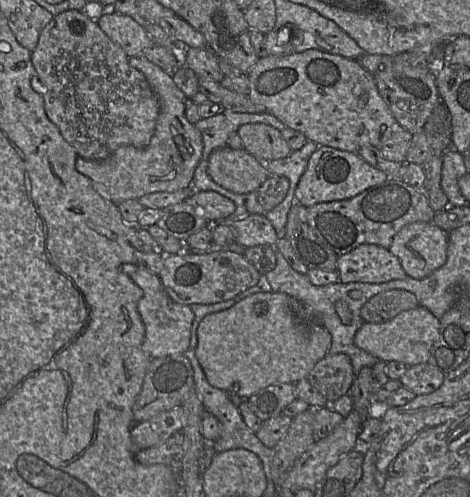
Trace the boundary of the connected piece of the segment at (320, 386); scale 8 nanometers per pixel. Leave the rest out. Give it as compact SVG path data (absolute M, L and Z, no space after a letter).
M344 353L327 354L317 362L307 375L306 379L308 379L309 382L318 389L329 403L334 402L342 396L349 394L354 382L355 374L351 358Z

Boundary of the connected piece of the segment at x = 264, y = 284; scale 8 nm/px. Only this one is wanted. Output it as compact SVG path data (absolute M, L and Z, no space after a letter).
M265 276L260 277L257 285L239 293L238 295L236 295L235 297L233 297L229 300L214 303L214 304L192 304L192 305L190 305L192 311L195 314L195 318L193 320L192 327L191 327L190 345L184 354L191 362L191 365L192 365L192 368L194 371L195 389L202 401L204 409L207 412L210 412L211 414L216 416L221 424L220 437L218 439L216 439L215 441L213 441L214 442L214 451L223 452L223 451L238 449L238 448L247 449L247 450L258 455L258 457L262 461L264 471L267 474L267 476L269 477L269 475L271 475L271 465L272 465L273 458L274 458L273 448L269 448L269 447L265 446L261 442L261 440L257 437L256 433L249 429L249 427L246 425L246 423L243 420L243 417L239 411L239 407L232 402L230 396L228 395L228 392L221 390L219 388L216 388L208 382L206 375L205 375L205 373L204 373L204 371L203 371L203 369L196 357L196 347L197 347L197 343L198 343L197 329L198 329L198 326L199 326L200 322L202 321L202 319L208 314L211 314L214 312L219 312L222 310L226 310L226 309L232 307L233 305L235 305L237 302L241 301L242 299L246 298L252 294L260 293L260 292L265 292L265 293L272 293L273 292L272 287L269 284L269 282L266 280Z

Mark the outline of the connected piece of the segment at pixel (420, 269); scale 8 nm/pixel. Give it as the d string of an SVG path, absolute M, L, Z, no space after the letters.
M433 222L405 225L388 248L412 278L423 279L442 267L447 260L449 232Z

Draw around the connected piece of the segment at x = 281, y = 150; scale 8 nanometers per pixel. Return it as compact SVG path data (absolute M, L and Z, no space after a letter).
M250 123L237 131L243 143L243 150L264 164L272 160L288 157L292 150L278 129L262 124Z

